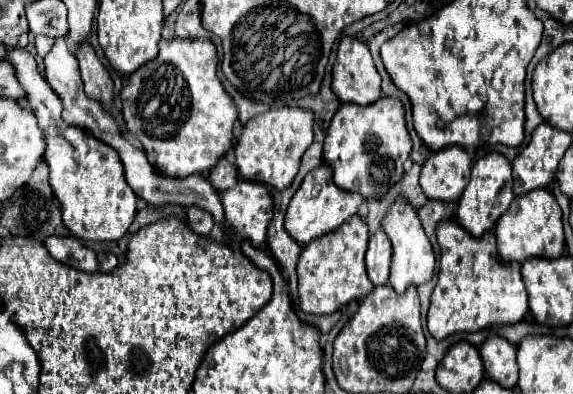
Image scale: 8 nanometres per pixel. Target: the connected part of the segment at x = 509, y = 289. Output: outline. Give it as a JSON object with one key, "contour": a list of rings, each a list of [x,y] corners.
{"contour":[[[443,220],[437,226],[437,242],[441,246],[441,266],[427,314],[427,330],[435,340],[443,340],[455,332],[477,332],[523,320],[529,308],[527,290],[519,272],[521,264],[505,262],[499,256],[495,234],[487,232],[487,236],[475,240],[459,228],[459,222]]]}

